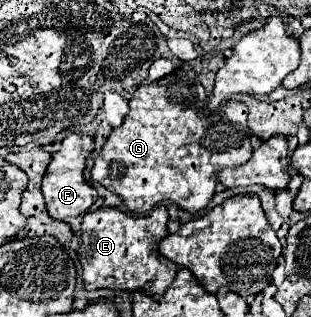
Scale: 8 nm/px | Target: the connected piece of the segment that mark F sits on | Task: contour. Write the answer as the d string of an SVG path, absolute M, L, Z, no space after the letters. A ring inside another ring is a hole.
M70 134L62 140L60 150L52 156L52 162L42 178L42 194L46 198L46 210L52 218L68 222L74 216L82 216L88 212L88 208L98 200L96 188L92 188L84 180L84 166L86 158L94 150L94 138L88 134Z

